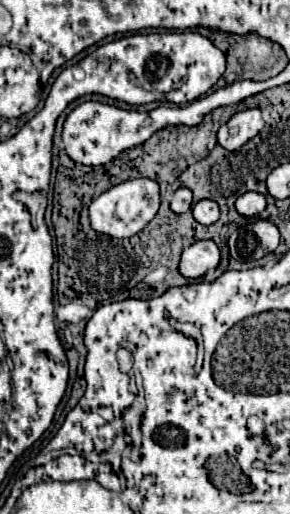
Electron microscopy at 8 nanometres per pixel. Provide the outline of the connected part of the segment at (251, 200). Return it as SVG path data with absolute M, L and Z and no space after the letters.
M245 193L245 195L237 197L235 207L237 207L237 213L243 217L257 217L259 213L265 211L267 201L261 193Z

